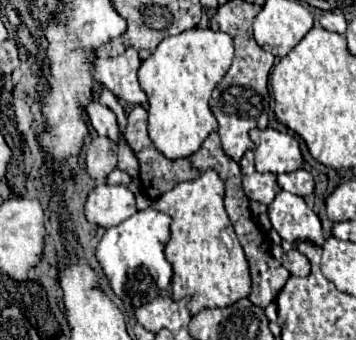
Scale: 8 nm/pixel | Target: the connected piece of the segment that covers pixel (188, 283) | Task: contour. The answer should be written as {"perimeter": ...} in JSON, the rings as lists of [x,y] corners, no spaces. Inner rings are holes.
{"perimeter":[[[206,170],[196,180],[176,184],[174,190],[156,198],[152,208],[172,218],[172,236],[166,244],[166,258],[174,268],[172,296],[176,300],[190,296],[190,314],[204,308],[224,308],[250,294],[248,260],[224,210],[224,182],[214,170]],[[226,239],[233,240],[229,249]]]}

